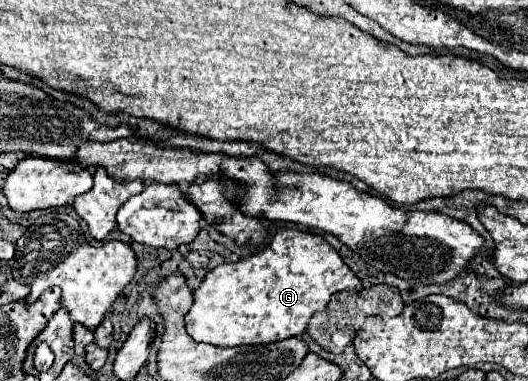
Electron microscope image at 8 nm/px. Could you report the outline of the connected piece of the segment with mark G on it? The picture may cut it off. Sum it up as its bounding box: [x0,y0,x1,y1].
[187,230,363,346]

